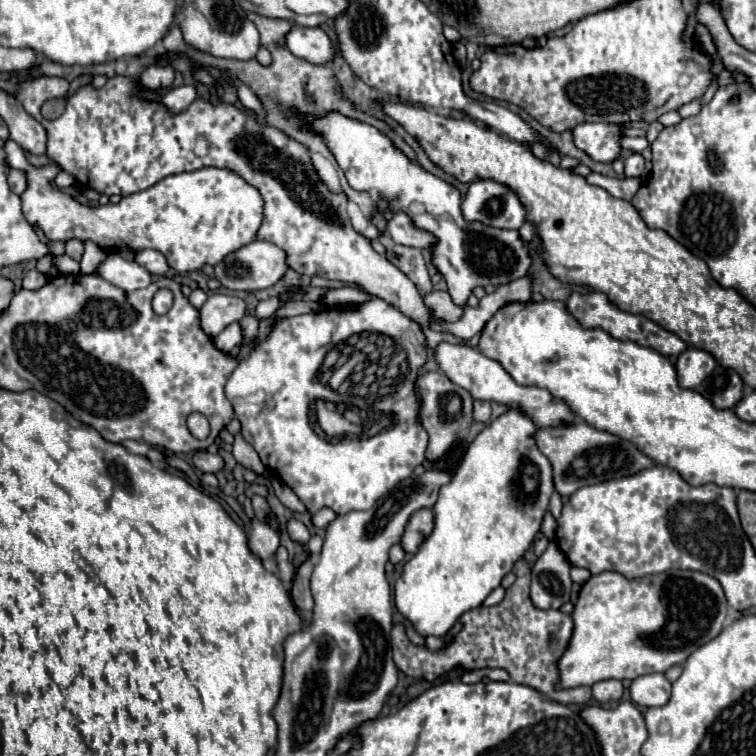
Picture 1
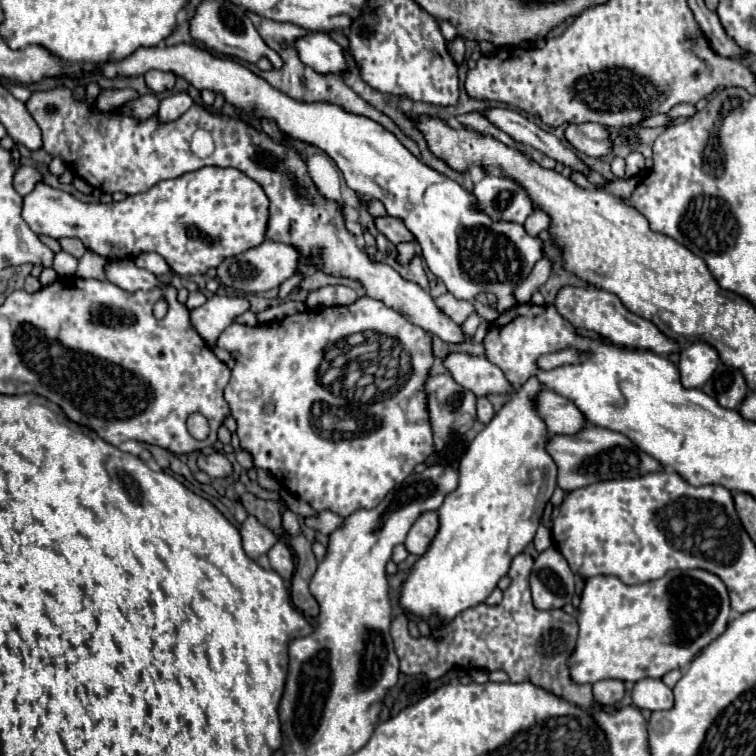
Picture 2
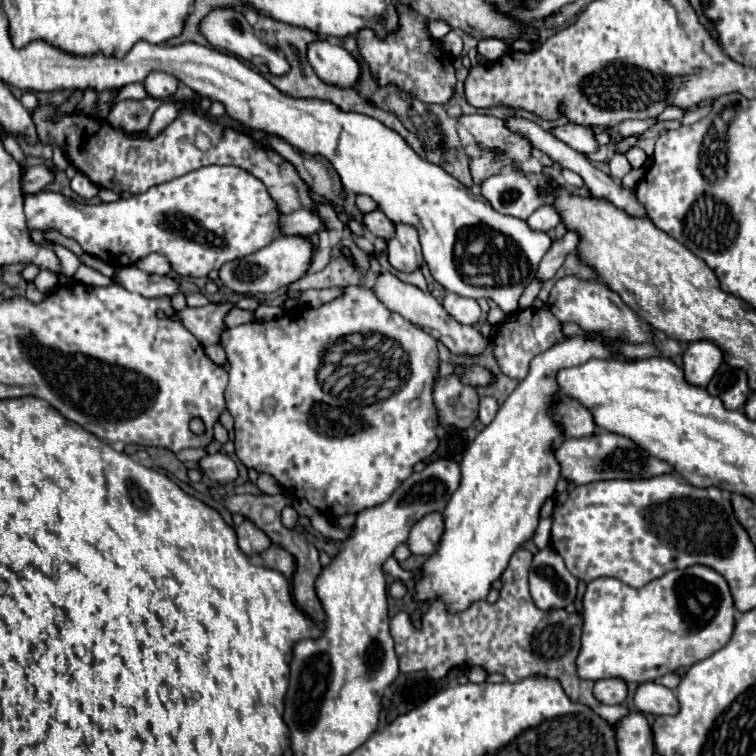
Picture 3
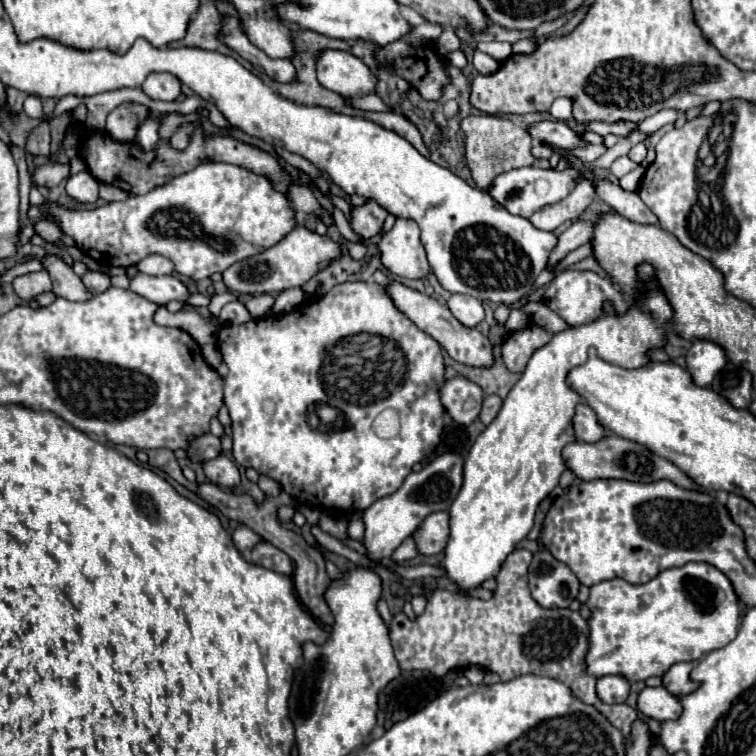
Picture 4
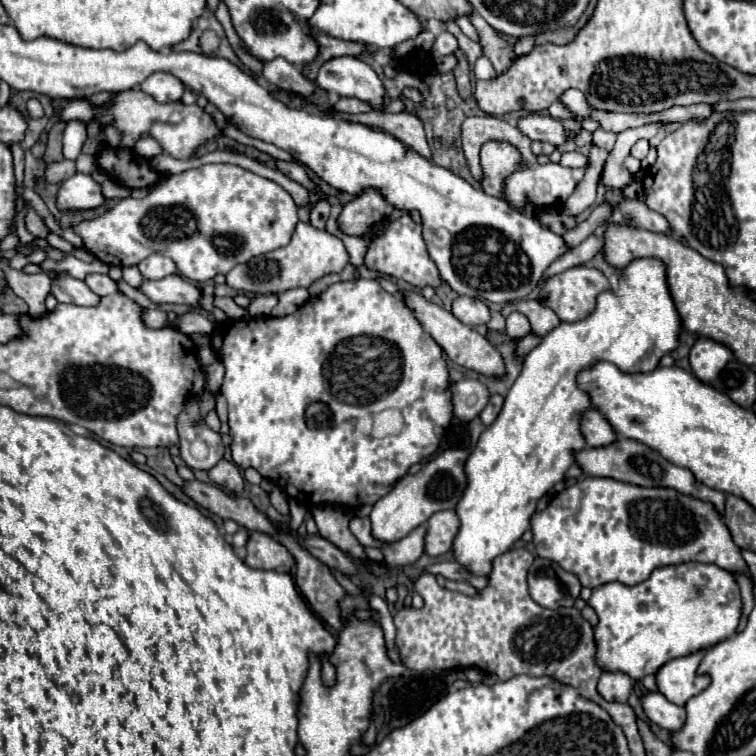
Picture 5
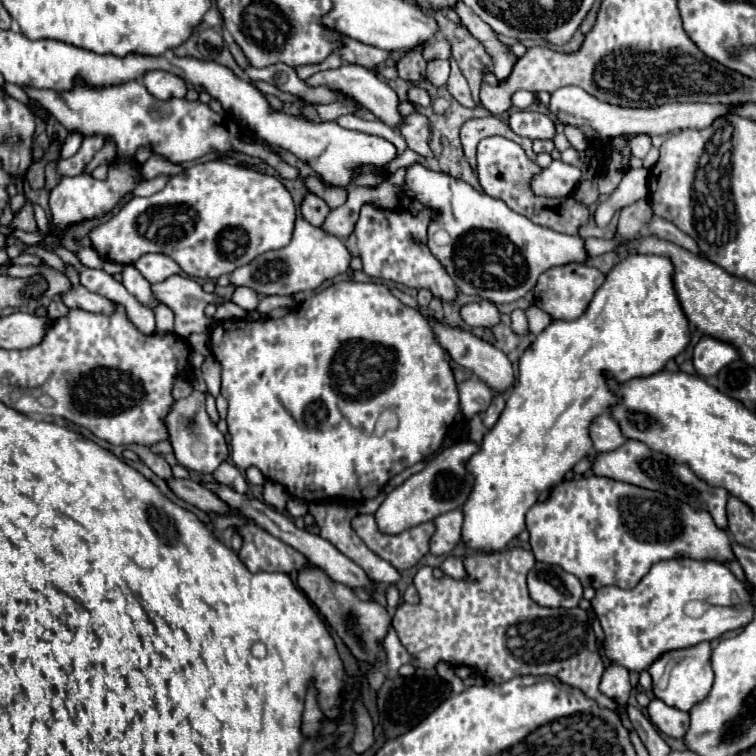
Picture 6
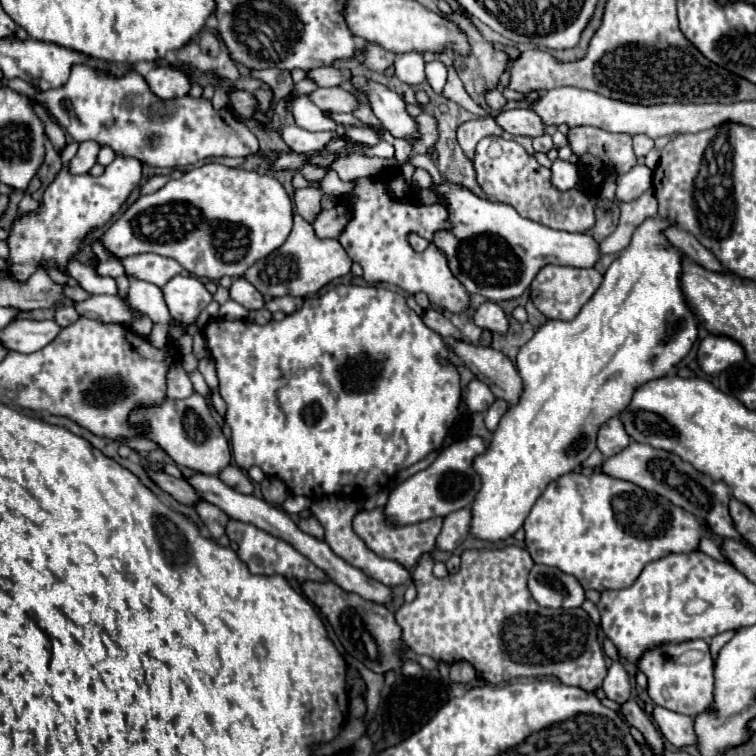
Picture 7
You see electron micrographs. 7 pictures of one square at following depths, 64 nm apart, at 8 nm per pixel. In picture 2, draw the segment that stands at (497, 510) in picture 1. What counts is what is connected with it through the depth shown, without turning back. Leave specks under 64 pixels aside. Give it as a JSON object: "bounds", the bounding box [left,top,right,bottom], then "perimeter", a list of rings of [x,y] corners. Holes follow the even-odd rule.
{"bounds":[400,378,556,624],"perimeter":[[[530,378],[512,396],[512,400],[506,402],[494,420],[470,442],[466,454],[462,456],[458,466],[458,486],[438,508],[438,532],[428,550],[412,564],[400,588],[400,606],[424,622],[428,622],[432,616],[438,616],[442,624],[448,624],[460,612],[484,602],[496,588],[498,580],[508,574],[512,558],[532,542],[540,526],[544,506],[556,488],[556,464],[544,448],[548,430],[542,418],[536,414],[532,400],[540,390],[540,382]]]}

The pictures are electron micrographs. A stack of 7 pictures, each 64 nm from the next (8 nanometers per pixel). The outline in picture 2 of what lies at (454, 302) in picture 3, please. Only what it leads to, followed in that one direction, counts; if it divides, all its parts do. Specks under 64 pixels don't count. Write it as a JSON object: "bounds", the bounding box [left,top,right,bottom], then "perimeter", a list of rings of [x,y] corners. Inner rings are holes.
{"bounds":[434,292,476,324],"perimeter":[[[450,292],[438,296],[434,302],[436,302],[436,306],[438,306],[448,318],[452,318],[456,324],[462,324],[472,312],[476,312],[474,306],[472,306],[472,302],[468,302],[468,300],[456,300]]]}

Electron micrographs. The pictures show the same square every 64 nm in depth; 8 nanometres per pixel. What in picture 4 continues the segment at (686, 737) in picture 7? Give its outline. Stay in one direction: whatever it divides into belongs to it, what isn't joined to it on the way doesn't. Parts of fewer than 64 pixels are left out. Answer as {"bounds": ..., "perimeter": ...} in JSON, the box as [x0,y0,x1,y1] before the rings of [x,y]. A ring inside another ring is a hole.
{"bounds":[638,686,682,722],"perimeter":[[[646,686],[638,694],[638,710],[644,716],[650,716],[658,722],[676,720],[682,714],[680,700],[674,694],[670,694],[664,686],[656,686],[656,688]]]}

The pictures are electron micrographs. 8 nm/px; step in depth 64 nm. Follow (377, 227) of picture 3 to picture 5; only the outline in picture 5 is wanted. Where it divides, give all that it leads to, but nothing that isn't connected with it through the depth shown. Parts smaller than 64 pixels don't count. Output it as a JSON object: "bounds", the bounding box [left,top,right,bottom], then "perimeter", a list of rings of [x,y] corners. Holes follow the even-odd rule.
{"bounds":[338,190,392,236],"perimeter":[[[364,190],[364,194],[356,196],[354,202],[348,202],[340,216],[338,226],[344,234],[350,236],[366,236],[374,230],[378,222],[390,216],[392,206],[380,196],[378,190]]]}

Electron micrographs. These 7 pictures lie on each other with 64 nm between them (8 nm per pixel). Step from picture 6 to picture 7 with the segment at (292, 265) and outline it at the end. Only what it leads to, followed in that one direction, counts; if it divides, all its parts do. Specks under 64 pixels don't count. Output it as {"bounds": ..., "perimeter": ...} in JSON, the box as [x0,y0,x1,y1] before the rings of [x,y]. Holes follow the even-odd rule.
{"bounds":[244,216,352,296],"perimeter":[[[294,216],[294,228],[290,232],[290,238],[276,250],[270,252],[264,260],[258,260],[244,272],[244,280],[248,280],[262,296],[300,296],[316,294],[322,286],[326,286],[330,280],[344,276],[350,272],[352,260],[348,258],[346,250],[338,240],[320,240],[312,232],[312,224],[308,224],[302,216]]]}

